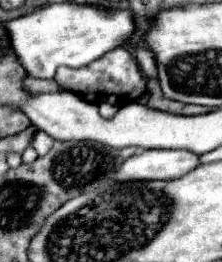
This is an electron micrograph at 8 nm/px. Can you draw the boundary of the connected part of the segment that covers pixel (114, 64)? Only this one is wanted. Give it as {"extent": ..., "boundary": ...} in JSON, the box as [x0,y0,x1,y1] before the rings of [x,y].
{"extent":[56,49,148,105],"boundary":[[[114,49],[110,53],[106,53],[104,57],[100,57],[98,61],[80,67],[80,69],[70,69],[70,67],[62,67],[56,71],[58,85],[62,85],[62,89],[72,91],[72,93],[80,93],[86,97],[86,101],[90,103],[116,103],[116,105],[124,105],[124,103],[132,103],[138,97],[142,97],[142,93],[146,91],[148,79],[142,75],[138,63],[134,61],[134,57],[130,55],[130,51],[126,49]]]}

